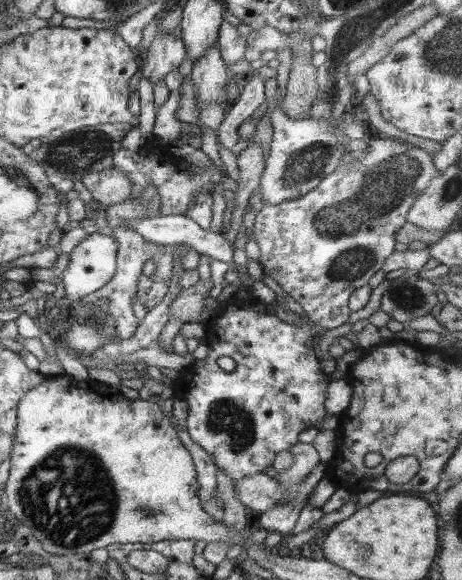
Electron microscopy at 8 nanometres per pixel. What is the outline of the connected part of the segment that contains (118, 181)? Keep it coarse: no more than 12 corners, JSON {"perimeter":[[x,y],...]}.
{"perimeter":[[114,165],[82,177],[104,206],[126,202],[133,184]]}

